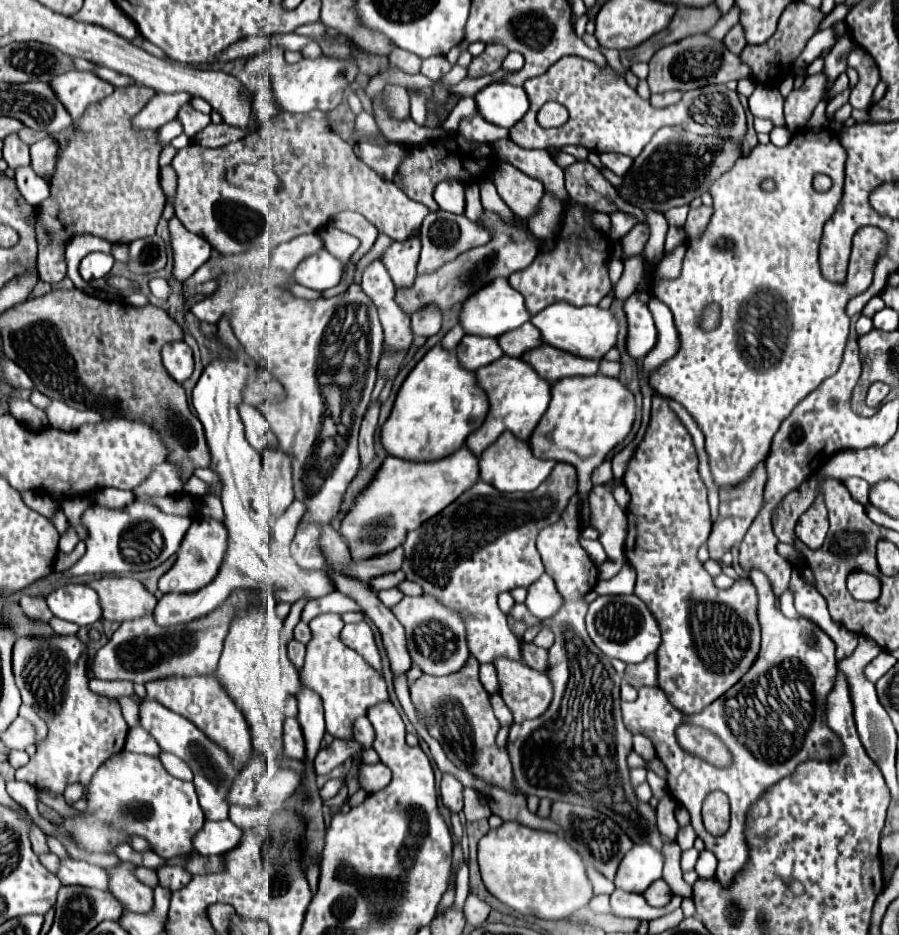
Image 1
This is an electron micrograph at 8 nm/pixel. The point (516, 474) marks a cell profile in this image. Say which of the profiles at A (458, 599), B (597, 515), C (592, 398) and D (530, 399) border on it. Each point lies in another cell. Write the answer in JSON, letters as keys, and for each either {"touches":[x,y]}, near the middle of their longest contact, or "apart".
{"A":{"touches":[518,491]},"B":"apart","C":{"touches":[537,456]},"D":{"touches":[499,436]}}

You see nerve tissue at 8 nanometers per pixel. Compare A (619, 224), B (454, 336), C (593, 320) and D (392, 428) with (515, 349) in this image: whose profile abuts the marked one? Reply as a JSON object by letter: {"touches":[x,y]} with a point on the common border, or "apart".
{"A":"apart","B":"apart","C":{"touches":[538,330]},"D":"apart"}

